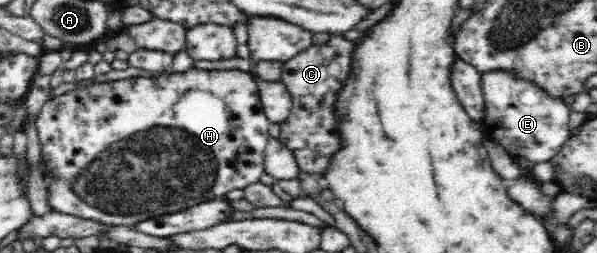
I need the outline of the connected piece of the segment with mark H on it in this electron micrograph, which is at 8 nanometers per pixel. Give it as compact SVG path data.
M194 68L185 72L159 74L155 77L131 77L127 79L104 82L74 89L56 97L49 98L41 107L40 114L34 121L39 145L41 163L46 170L48 204L52 211L74 215L82 219L93 219L105 225L135 226L148 218L184 211L189 207L205 201L225 198L233 189L244 189L252 183L260 182L265 164L264 150L268 140L271 121L265 115L260 102L258 86L249 72L238 70L198 70Z

